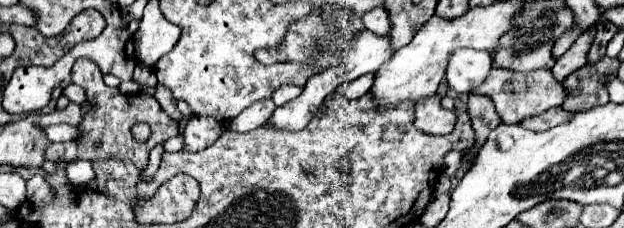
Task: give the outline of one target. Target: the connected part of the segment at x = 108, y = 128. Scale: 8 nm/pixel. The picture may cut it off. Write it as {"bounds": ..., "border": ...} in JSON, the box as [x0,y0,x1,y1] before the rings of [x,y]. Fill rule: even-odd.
{"bounds":[46,59,180,168],"border":[[[88,59],[76,61],[72,69],[72,83],[86,89],[88,101],[96,105],[92,113],[84,113],[84,121],[80,123],[80,135],[74,141],[65,143],[50,143],[46,149],[48,161],[74,161],[87,160],[98,161],[106,157],[118,157],[122,160],[132,160],[138,168],[146,168],[149,163],[149,153],[152,147],[158,143],[164,143],[166,139],[176,137],[180,133],[180,123],[166,115],[166,111],[160,107],[160,103],[148,95],[148,93],[136,93],[136,95],[122,95],[120,89],[108,87],[102,79],[100,69],[96,69],[94,63]],[[138,123],[148,123],[152,130],[152,136],[148,141],[136,141],[131,134],[131,127]]]}

